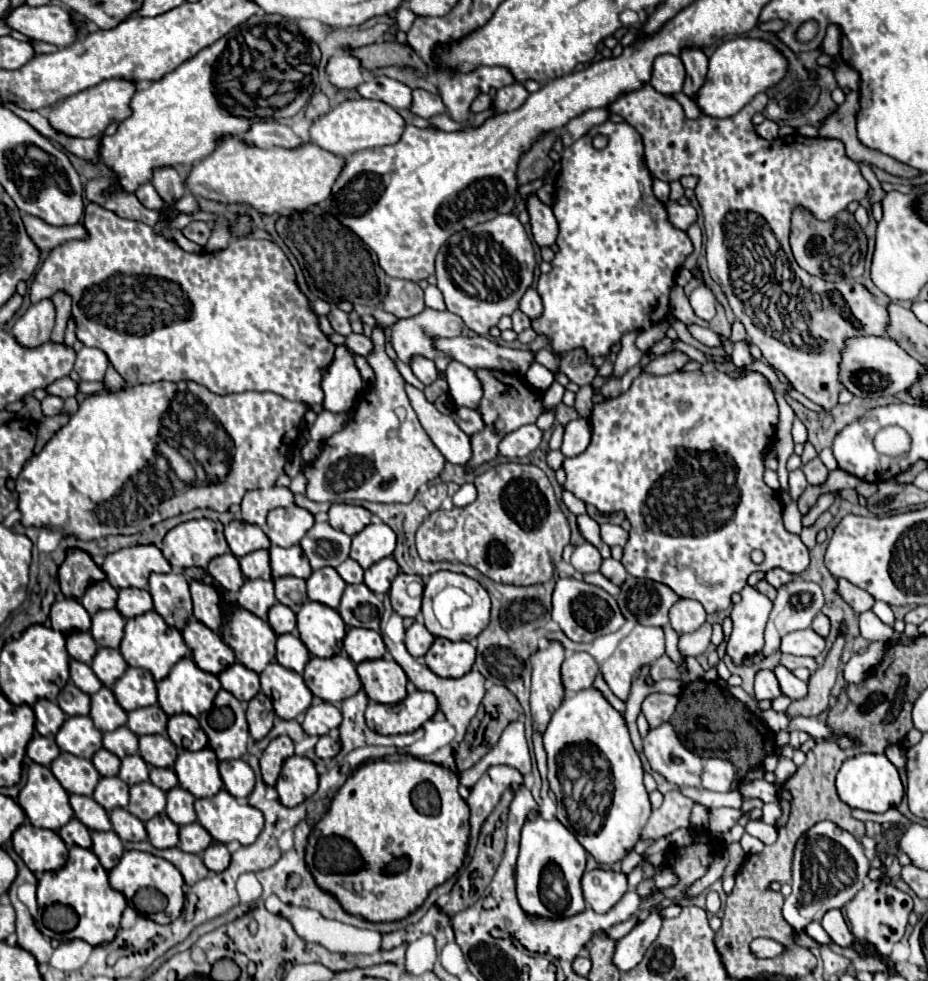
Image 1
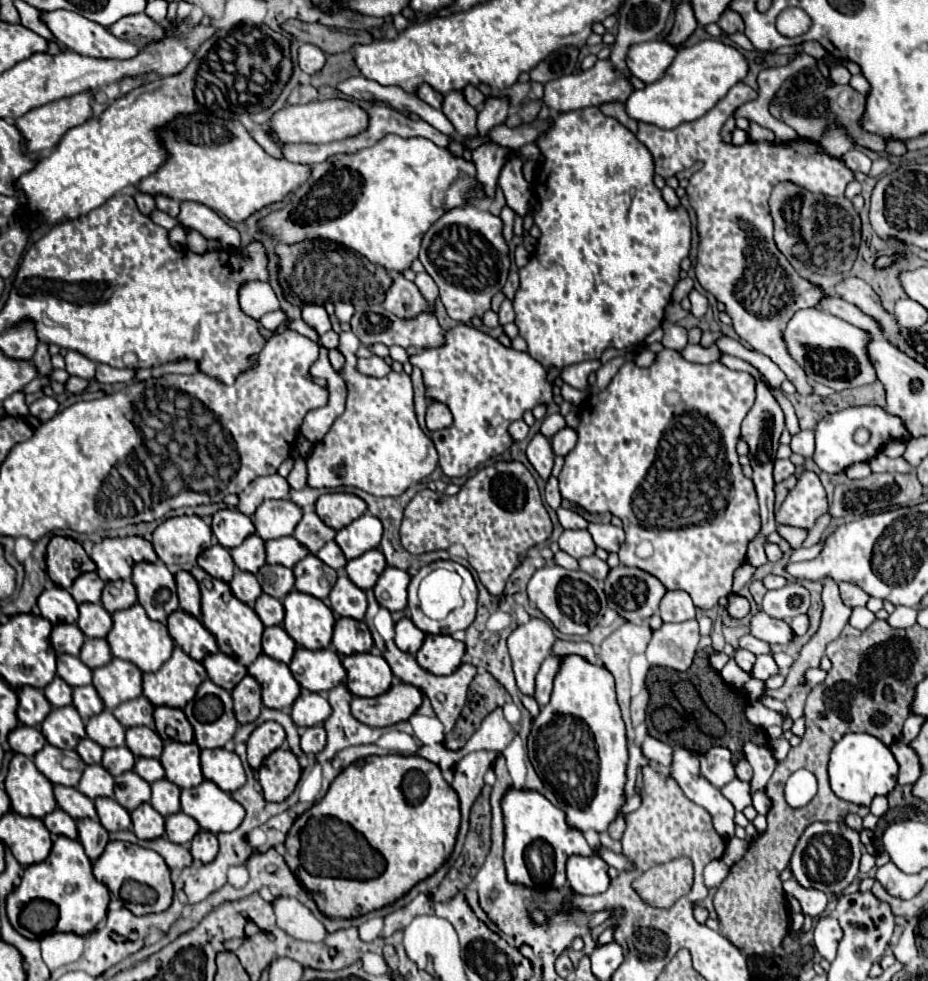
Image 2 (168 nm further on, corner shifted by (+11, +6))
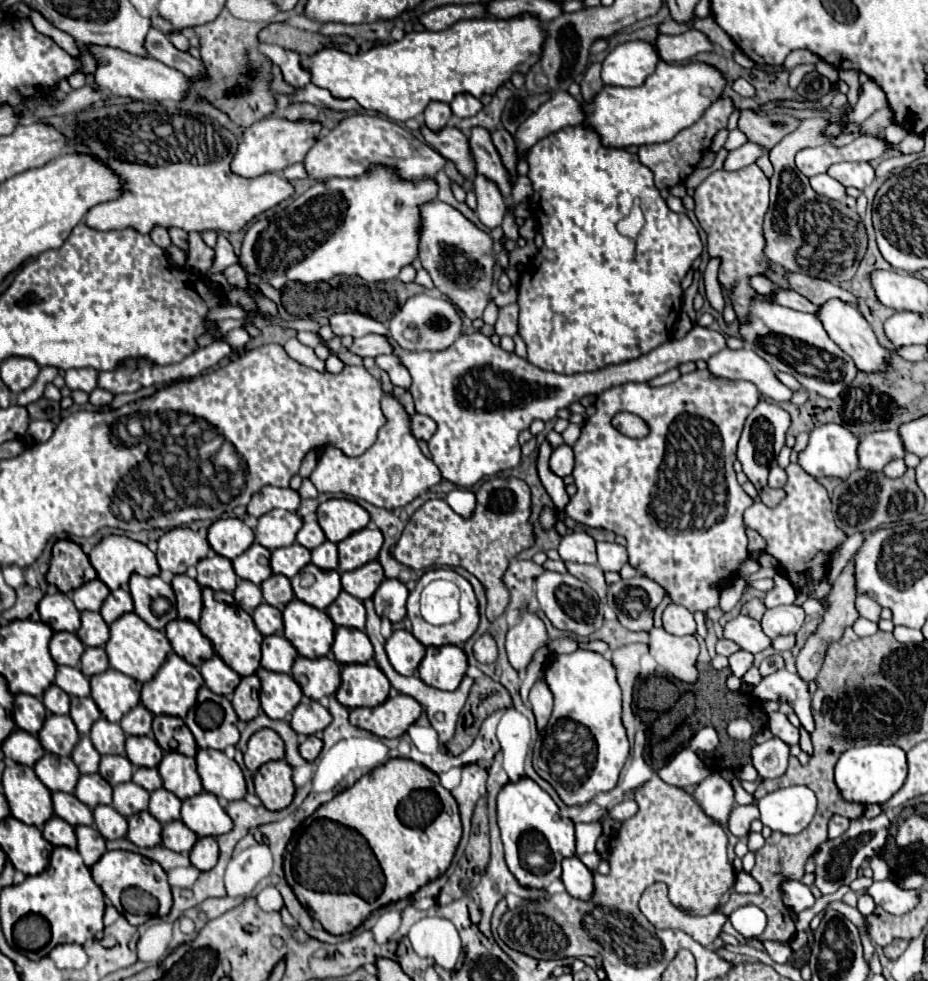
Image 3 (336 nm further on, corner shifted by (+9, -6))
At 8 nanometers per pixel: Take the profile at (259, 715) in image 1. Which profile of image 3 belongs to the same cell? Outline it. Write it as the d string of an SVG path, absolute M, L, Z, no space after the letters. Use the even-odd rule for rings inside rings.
M255 674L241 678L241 684L235 688L231 704L241 722L251 722L257 716L257 712L261 708L259 706L259 690L261 690L261 684Z

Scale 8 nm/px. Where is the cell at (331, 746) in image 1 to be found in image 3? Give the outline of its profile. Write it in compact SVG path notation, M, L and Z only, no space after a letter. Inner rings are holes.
M307 736L305 742L299 746L299 750L301 750L301 756L303 756L307 762L313 762L313 760L321 754L323 742L321 742L317 736Z

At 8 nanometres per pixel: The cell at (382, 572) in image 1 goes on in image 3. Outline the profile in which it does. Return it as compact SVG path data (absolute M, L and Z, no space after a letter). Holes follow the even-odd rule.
M377 560L367 562L365 566L361 566L357 570L341 572L343 590L359 600L371 598L383 580L385 580L385 574L383 574L383 568Z

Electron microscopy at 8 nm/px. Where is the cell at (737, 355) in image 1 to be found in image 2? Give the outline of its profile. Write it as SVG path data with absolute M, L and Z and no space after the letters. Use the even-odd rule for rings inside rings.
M757 382L757 400L753 404L753 408L749 410L749 414L745 416L743 424L741 424L741 438L749 444L749 464L753 468L753 484L755 484L755 492L757 492L757 498L759 498L759 506L761 506L761 532L755 536L755 540L749 544L749 550L747 550L747 564L759 568L767 562L767 556L765 556L765 540L771 532L775 532L777 524L775 524L775 518L773 518L773 462L775 462L775 452L777 452L777 446L779 446L779 438L781 438L781 432L785 430L785 416L783 416L783 410L781 406L777 404L777 400L773 398L773 394L767 390L767 386L763 382Z

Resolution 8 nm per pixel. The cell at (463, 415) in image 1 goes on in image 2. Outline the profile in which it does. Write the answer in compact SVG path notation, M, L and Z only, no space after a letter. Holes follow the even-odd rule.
M433 402L427 406L427 416L425 416L425 426L433 432L433 430L441 430L441 428L449 428L453 424L451 412L445 404L441 402Z

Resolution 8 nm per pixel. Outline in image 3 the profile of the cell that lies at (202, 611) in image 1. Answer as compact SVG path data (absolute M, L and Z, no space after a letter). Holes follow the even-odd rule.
M185 574L175 576L171 586L177 596L179 618L185 618L185 620L191 620L197 624L199 616L201 616L201 586Z

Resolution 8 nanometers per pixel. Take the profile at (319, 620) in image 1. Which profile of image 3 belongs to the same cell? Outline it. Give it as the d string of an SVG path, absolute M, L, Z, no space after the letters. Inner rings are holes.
M291 600L283 610L285 622L285 638L297 648L297 652L305 658L321 658L327 656L333 644L331 618L301 600Z

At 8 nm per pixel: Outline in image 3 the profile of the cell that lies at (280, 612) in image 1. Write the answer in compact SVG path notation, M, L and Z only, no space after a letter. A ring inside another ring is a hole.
M265 602L259 604L259 608L255 608L255 612L253 612L253 620L263 636L283 632L283 616L275 606L269 606Z

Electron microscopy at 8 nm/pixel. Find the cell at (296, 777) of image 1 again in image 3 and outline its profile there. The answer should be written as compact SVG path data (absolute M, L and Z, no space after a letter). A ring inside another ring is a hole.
M285 760L263 764L255 774L255 792L267 810L285 810L295 796L293 768Z

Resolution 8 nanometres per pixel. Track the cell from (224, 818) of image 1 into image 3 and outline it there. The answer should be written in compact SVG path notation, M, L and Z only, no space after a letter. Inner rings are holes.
M201 792L193 798L183 800L181 820L197 836L221 836L233 830L233 820L221 808L217 798L211 792Z

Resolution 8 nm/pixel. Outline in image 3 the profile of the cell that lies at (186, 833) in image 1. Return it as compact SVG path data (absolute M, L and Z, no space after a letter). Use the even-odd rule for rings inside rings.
M175 820L171 824L163 826L163 846L173 850L173 852L191 852L191 848L195 846L197 836L195 832L191 832L181 820Z

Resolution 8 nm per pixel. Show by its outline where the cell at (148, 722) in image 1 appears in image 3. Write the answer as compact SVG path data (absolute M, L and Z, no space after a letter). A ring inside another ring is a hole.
M139 704L121 718L119 726L127 736L147 736L151 734L151 720L153 714L147 708L143 708L143 704Z

